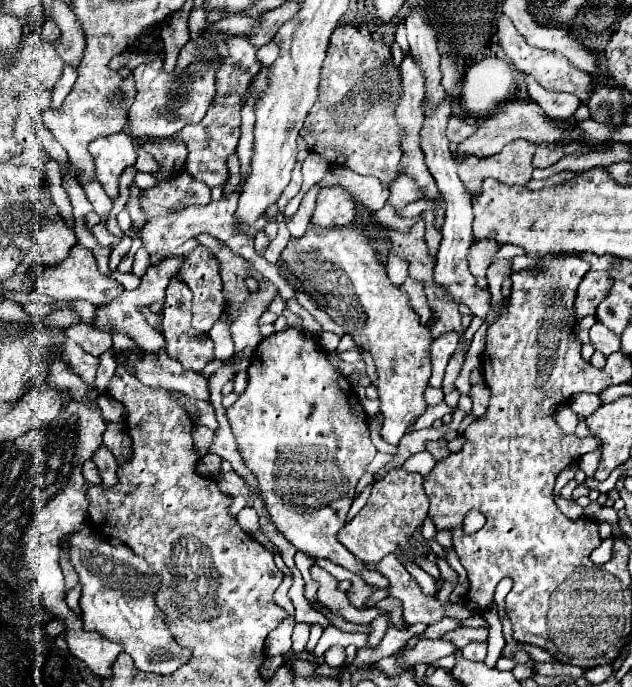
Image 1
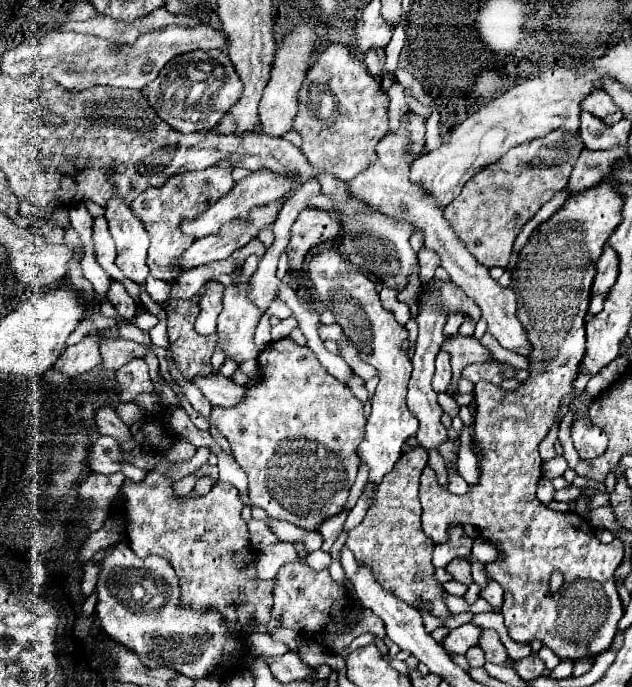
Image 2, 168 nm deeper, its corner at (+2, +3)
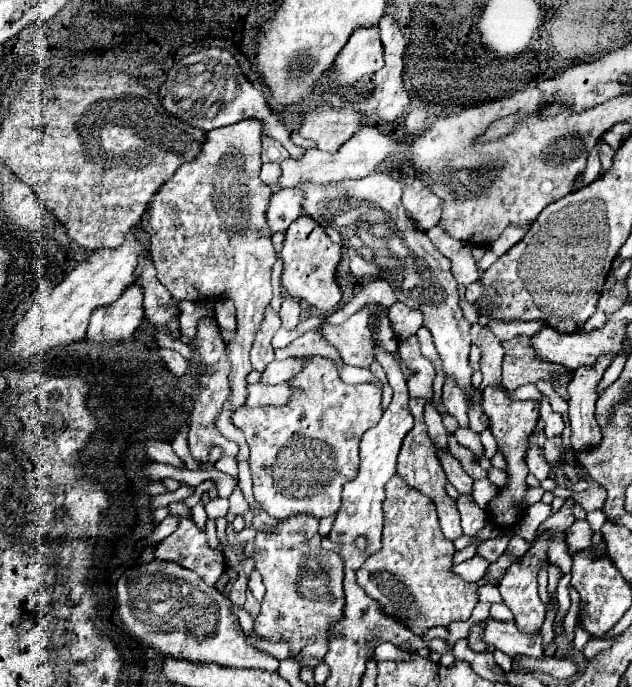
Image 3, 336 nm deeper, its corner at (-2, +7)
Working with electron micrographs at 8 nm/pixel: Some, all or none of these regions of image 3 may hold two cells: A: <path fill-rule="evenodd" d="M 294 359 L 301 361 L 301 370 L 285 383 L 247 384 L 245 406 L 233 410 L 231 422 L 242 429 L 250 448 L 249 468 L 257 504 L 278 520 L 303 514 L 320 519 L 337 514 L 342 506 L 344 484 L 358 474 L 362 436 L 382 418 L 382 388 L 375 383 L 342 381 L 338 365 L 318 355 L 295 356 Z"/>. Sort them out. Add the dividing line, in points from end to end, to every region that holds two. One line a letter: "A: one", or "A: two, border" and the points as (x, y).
A: two, border (285, 381), (290, 393), (284, 403), (254, 407), (245, 406)

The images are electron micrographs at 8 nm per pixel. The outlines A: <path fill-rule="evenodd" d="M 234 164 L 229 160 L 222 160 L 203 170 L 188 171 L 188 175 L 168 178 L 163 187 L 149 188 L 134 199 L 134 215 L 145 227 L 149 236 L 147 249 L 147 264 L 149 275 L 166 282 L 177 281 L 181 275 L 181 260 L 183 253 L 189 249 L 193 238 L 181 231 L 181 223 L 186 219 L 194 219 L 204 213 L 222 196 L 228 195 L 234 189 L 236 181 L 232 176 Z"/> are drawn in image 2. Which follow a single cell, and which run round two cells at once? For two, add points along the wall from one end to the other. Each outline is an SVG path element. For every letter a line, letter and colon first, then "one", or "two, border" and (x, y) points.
A: one

